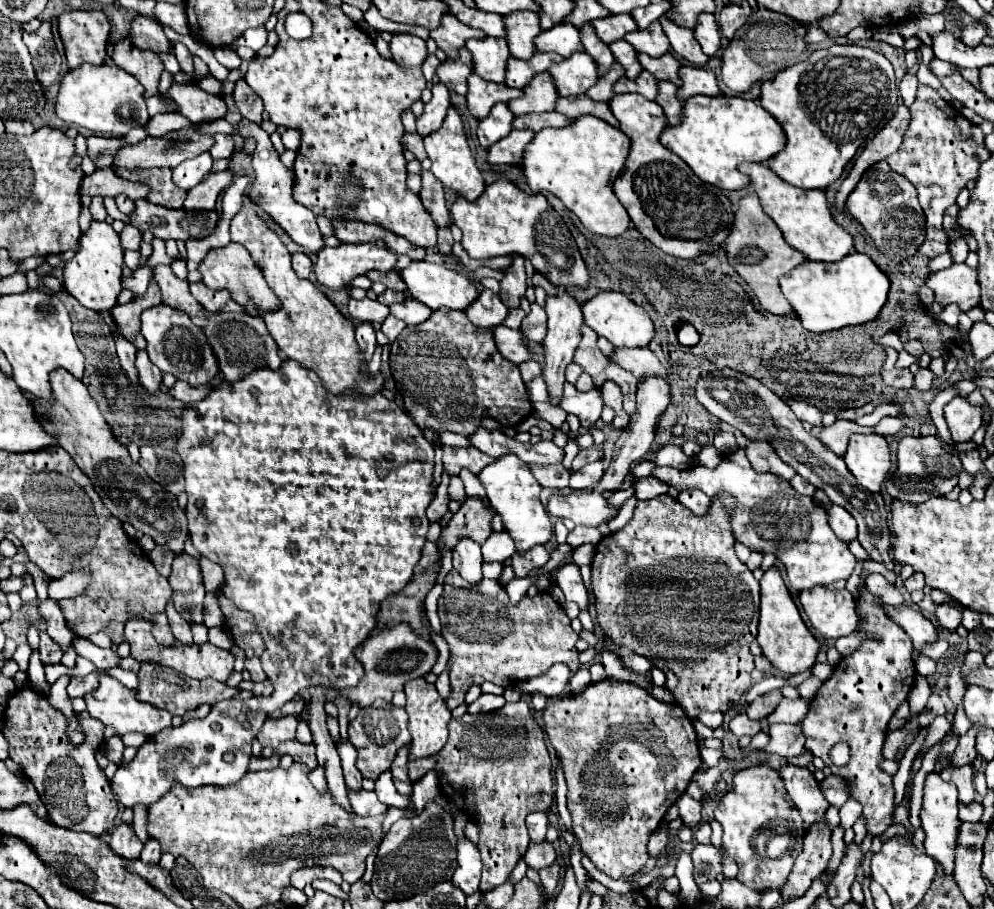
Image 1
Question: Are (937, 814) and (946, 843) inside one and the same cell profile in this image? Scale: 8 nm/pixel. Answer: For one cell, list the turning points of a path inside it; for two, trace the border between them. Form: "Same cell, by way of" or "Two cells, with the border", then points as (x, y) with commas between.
Same cell, by way of (946, 828)

